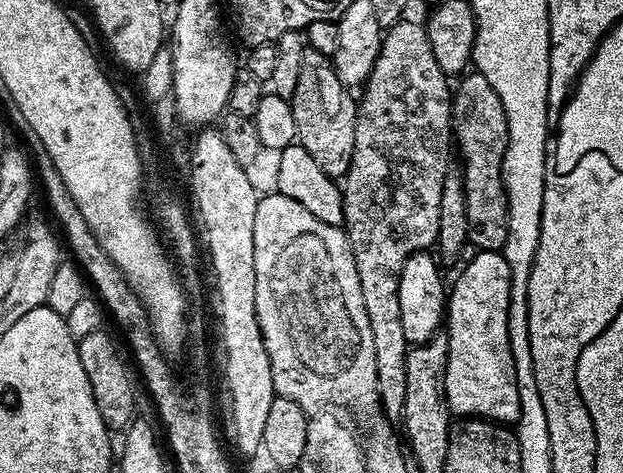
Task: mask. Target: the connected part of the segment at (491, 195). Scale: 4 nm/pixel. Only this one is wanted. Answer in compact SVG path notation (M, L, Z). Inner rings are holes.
M466 73L461 76L462 84L456 87L450 104L450 122L452 139L456 144L456 155L462 158L460 170L464 181L464 209L468 215L468 231L466 237L471 248L478 251L501 251L508 235L508 201L502 180L502 158L508 141L508 121L504 107L500 105L500 97L496 97L494 87L488 85L484 76L477 73Z

